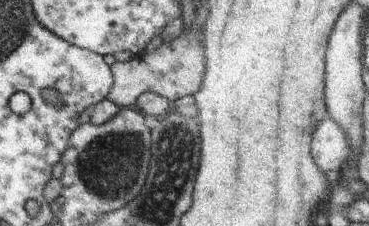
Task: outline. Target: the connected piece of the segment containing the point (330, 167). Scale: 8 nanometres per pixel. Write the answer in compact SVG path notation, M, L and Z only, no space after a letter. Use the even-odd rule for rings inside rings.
M330 118L322 119L312 134L312 160L323 173L337 175L349 158L351 144L344 131Z

